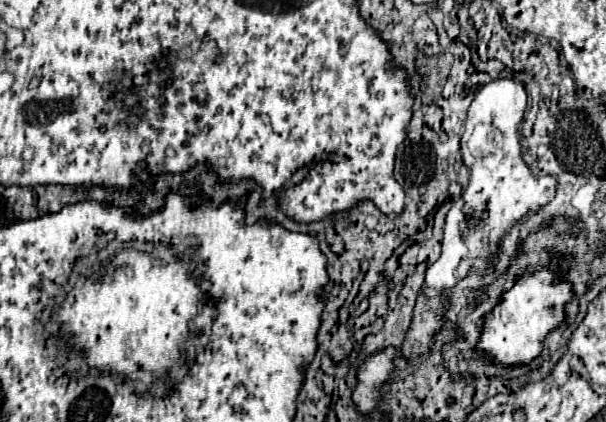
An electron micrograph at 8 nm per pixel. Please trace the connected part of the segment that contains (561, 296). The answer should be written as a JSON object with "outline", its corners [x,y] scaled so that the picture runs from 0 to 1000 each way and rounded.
{"outline":[[[906,595],[906,618],[899,633],[853,656],[850,675],[827,694],[820,723],[794,751],[794,794],[784,832],[797,836],[804,855],[830,874],[850,865],[866,870],[893,846],[899,794],[932,770],[932,723],[949,709],[946,671],[936,666],[936,647],[946,618],[946,604]]]}

